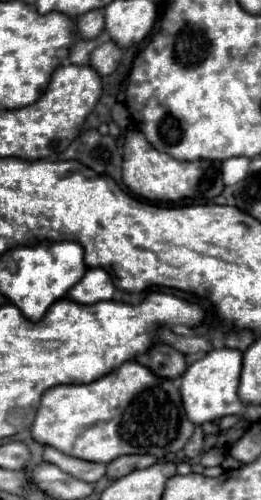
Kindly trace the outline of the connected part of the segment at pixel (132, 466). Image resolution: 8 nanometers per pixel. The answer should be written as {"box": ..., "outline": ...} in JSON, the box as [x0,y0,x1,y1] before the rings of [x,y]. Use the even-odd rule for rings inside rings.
{"box":[107,456,157,480],"outline":[[[119,456],[115,458],[113,462],[107,464],[107,478],[109,480],[117,480],[117,478],[123,478],[127,476],[131,470],[137,470],[137,468],[149,468],[151,464],[155,464],[157,458],[155,456]]]}

